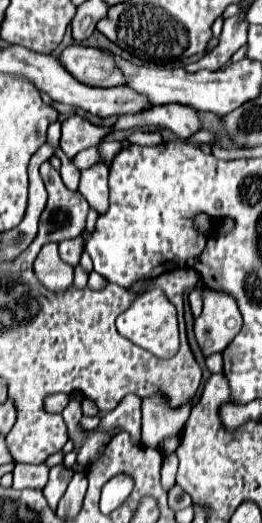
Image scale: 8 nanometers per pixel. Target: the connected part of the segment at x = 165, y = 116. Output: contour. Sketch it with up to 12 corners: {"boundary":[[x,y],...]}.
{"boundary":[[155,105],[123,115],[113,131],[139,125],[171,129],[189,139],[201,131],[197,111],[187,105]]}

